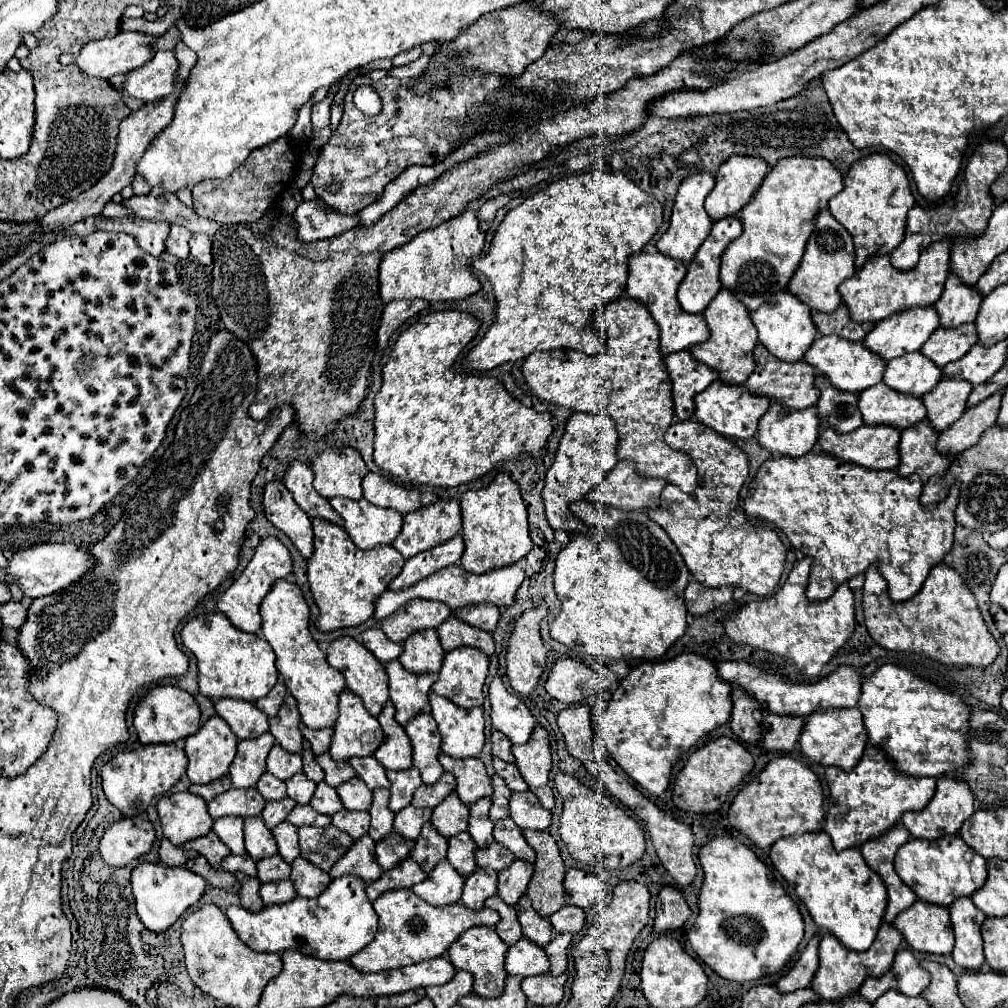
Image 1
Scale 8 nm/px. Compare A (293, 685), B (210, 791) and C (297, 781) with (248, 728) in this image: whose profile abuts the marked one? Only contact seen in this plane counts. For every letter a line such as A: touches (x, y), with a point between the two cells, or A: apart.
A: apart
B: apart
C: apart

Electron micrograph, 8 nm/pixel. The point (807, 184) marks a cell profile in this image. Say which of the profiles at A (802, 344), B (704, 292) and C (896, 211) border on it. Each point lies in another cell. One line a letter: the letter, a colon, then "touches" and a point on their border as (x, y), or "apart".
A: touches (768, 299)
B: touches (725, 249)
C: touches (836, 193)

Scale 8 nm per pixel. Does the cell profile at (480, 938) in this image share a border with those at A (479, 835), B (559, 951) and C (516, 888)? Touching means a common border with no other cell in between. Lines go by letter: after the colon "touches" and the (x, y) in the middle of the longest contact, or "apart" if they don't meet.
A: apart
B: apart
C: apart

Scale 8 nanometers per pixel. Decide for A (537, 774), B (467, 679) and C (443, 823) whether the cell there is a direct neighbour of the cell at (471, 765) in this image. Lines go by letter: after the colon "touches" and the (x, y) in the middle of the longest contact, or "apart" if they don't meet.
A: apart
B: apart
C: touches (461, 799)

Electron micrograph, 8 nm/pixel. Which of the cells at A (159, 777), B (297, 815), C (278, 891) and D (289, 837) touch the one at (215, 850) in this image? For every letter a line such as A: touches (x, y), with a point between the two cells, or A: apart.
A: apart
B: apart
C: apart
D: apart

